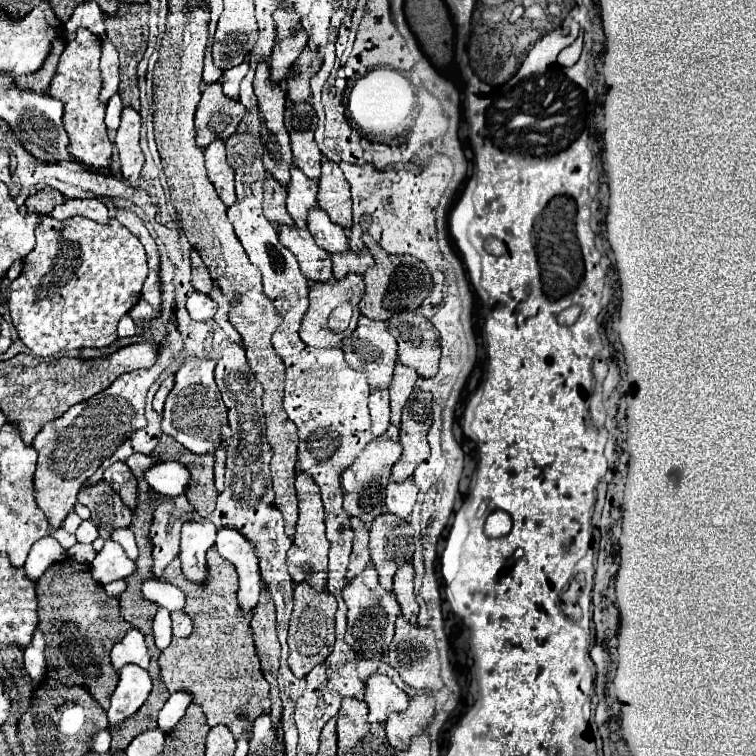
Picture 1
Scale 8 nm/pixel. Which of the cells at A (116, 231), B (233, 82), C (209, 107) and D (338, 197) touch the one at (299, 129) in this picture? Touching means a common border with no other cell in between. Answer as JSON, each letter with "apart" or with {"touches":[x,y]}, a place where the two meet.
{"A":"apart","B":"apart","C":"apart","D":{"touches":[320,169]}}

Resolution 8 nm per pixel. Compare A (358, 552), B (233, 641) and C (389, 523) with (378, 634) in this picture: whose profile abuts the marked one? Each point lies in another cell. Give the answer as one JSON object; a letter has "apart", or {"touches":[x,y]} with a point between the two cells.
{"A":{"touches":[360,573]},"B":"apart","C":{"touches":[378,579]}}

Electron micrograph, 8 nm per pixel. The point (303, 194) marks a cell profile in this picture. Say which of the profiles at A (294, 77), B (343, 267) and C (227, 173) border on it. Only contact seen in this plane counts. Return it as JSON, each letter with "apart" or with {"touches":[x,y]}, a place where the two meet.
{"A":"apart","B":"apart","C":"apart"}

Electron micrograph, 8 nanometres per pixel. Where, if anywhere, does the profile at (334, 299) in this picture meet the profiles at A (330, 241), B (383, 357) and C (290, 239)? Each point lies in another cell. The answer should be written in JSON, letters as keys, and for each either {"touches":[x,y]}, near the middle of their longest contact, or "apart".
{"A":"apart","B":{"touches":[343,338]},"C":{"touches":[322,281]}}

